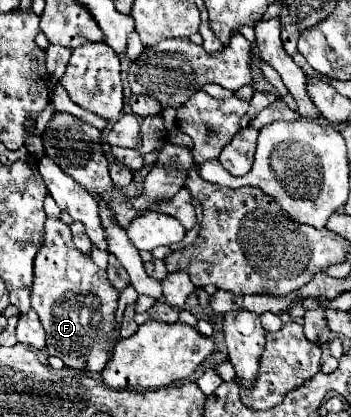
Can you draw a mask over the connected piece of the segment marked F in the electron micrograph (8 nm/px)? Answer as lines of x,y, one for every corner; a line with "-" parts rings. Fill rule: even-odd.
46,219
44,245
38,249
34,259
34,285
32,285
32,309
38,313
46,329
46,349
50,355
60,357
66,367
100,373
108,363
108,347
114,331
114,311
118,307
118,291
106,277
106,271
96,267
90,255
80,253
72,243
72,233
60,219

